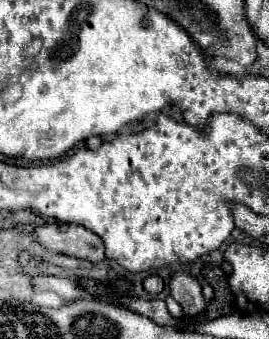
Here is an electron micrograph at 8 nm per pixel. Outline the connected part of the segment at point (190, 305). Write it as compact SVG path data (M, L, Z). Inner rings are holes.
M185 270L171 276L169 290L171 290L171 296L181 304L185 316L197 316L199 312L203 312L205 300L203 300L203 294L201 294L201 286Z

